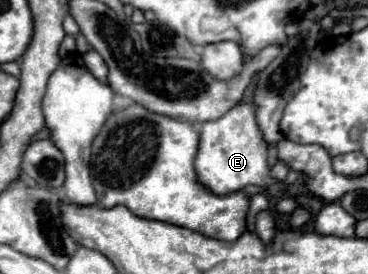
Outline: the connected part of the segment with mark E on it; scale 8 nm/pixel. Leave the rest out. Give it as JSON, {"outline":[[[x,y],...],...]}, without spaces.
{"outline":[[[238,103],[230,113],[216,121],[206,121],[200,129],[200,147],[196,155],[196,173],[204,187],[216,195],[226,195],[246,185],[266,185],[268,193],[280,195],[284,187],[280,181],[268,177],[268,145],[256,123],[256,105]]]}

